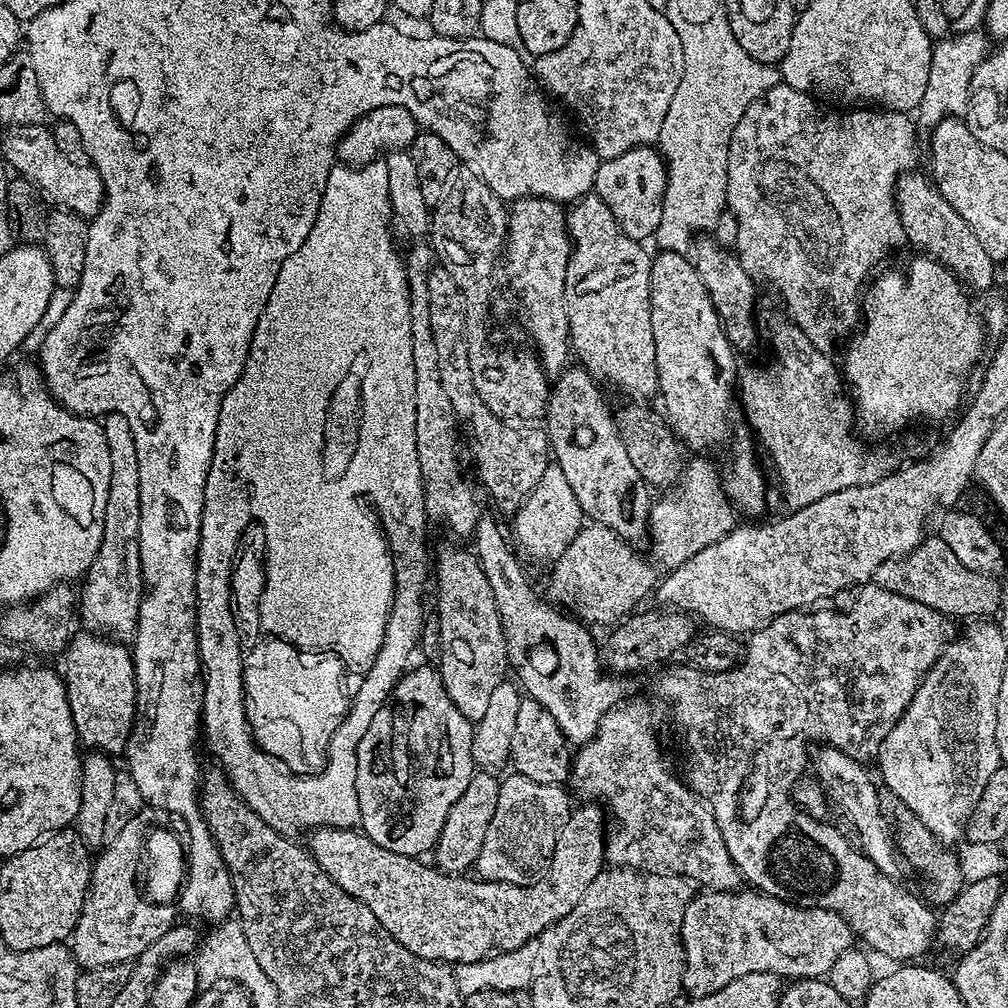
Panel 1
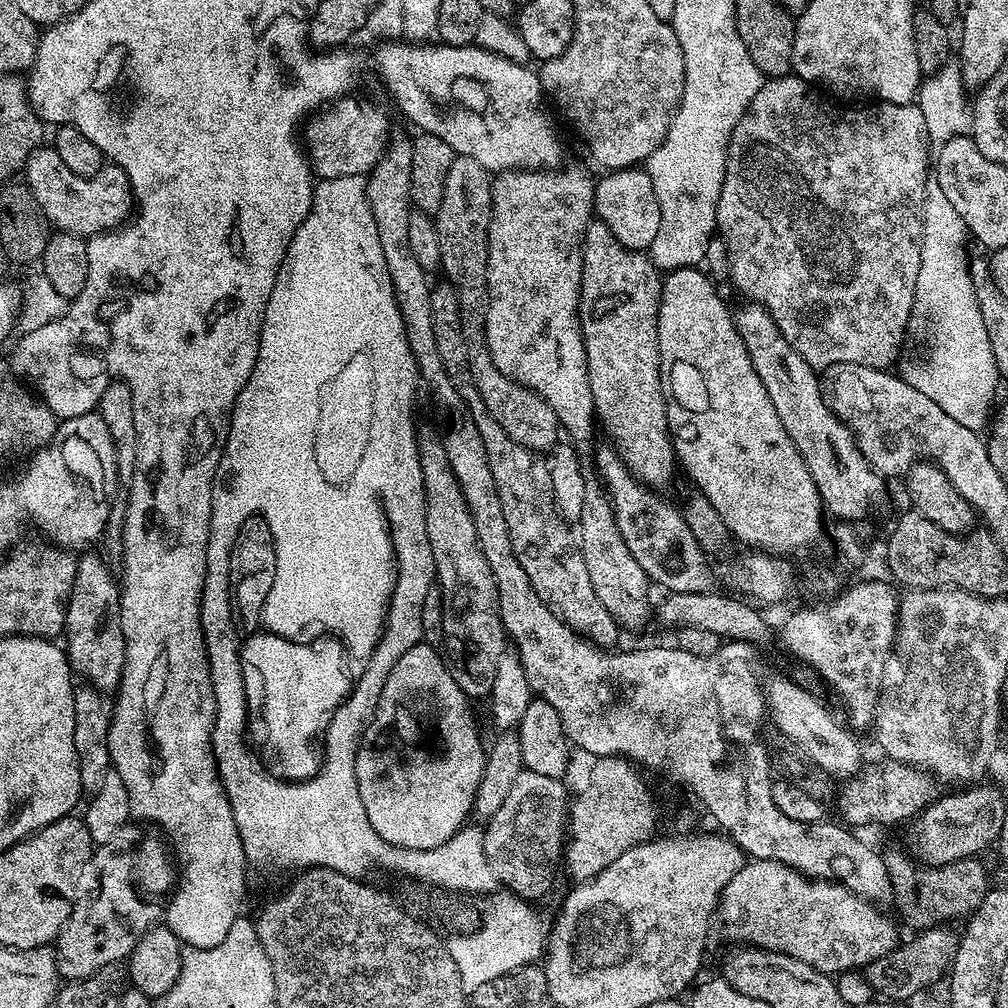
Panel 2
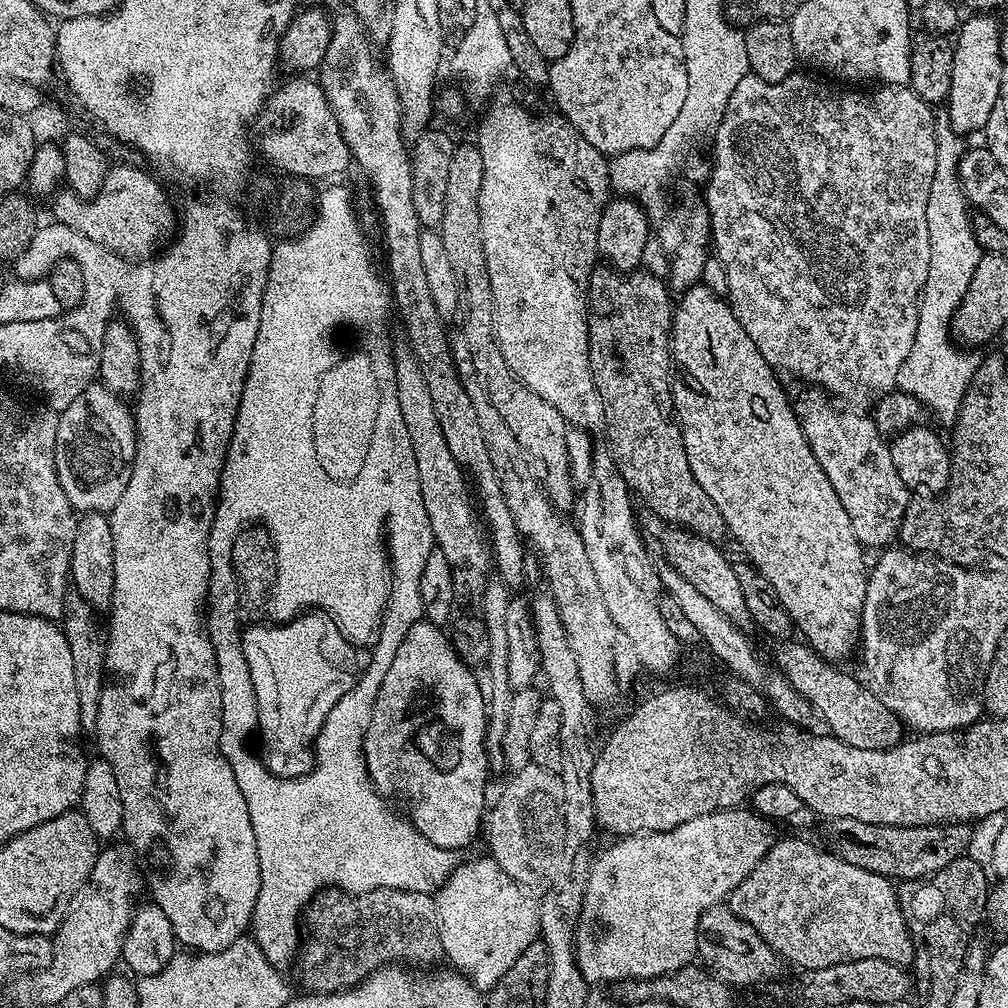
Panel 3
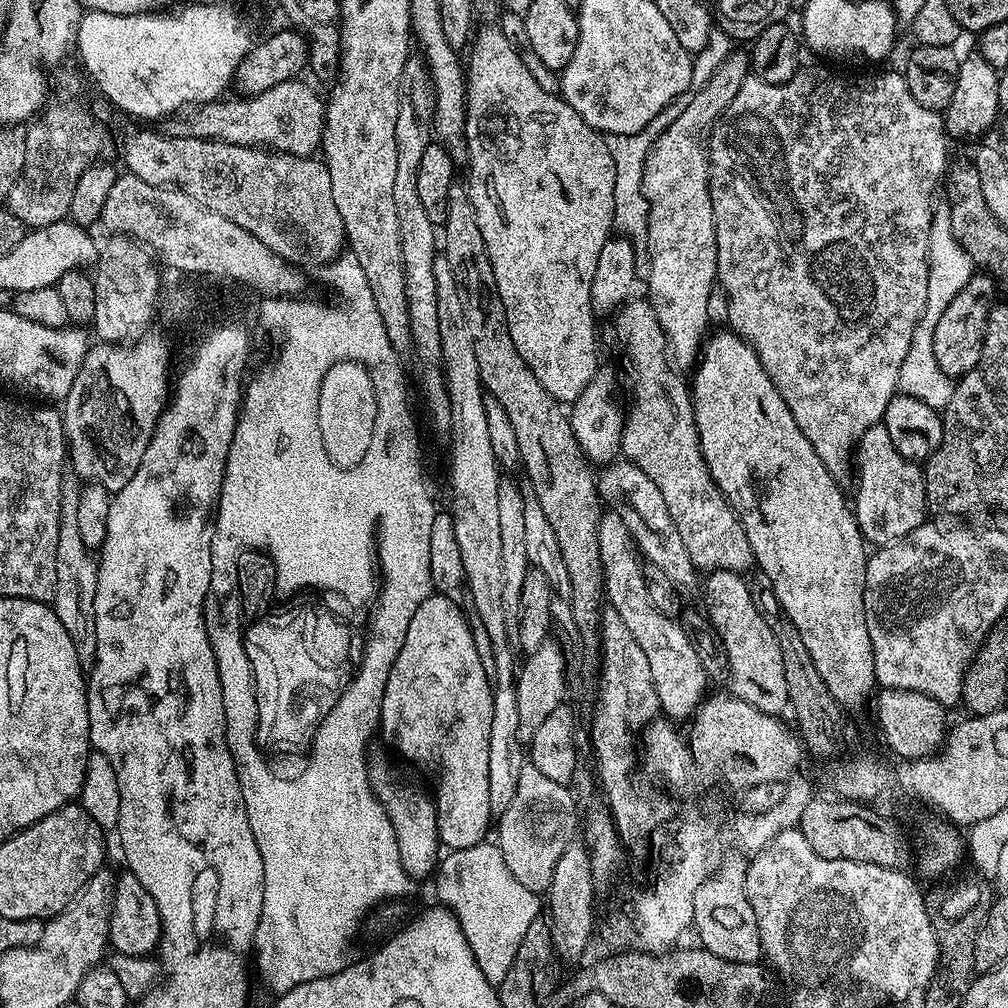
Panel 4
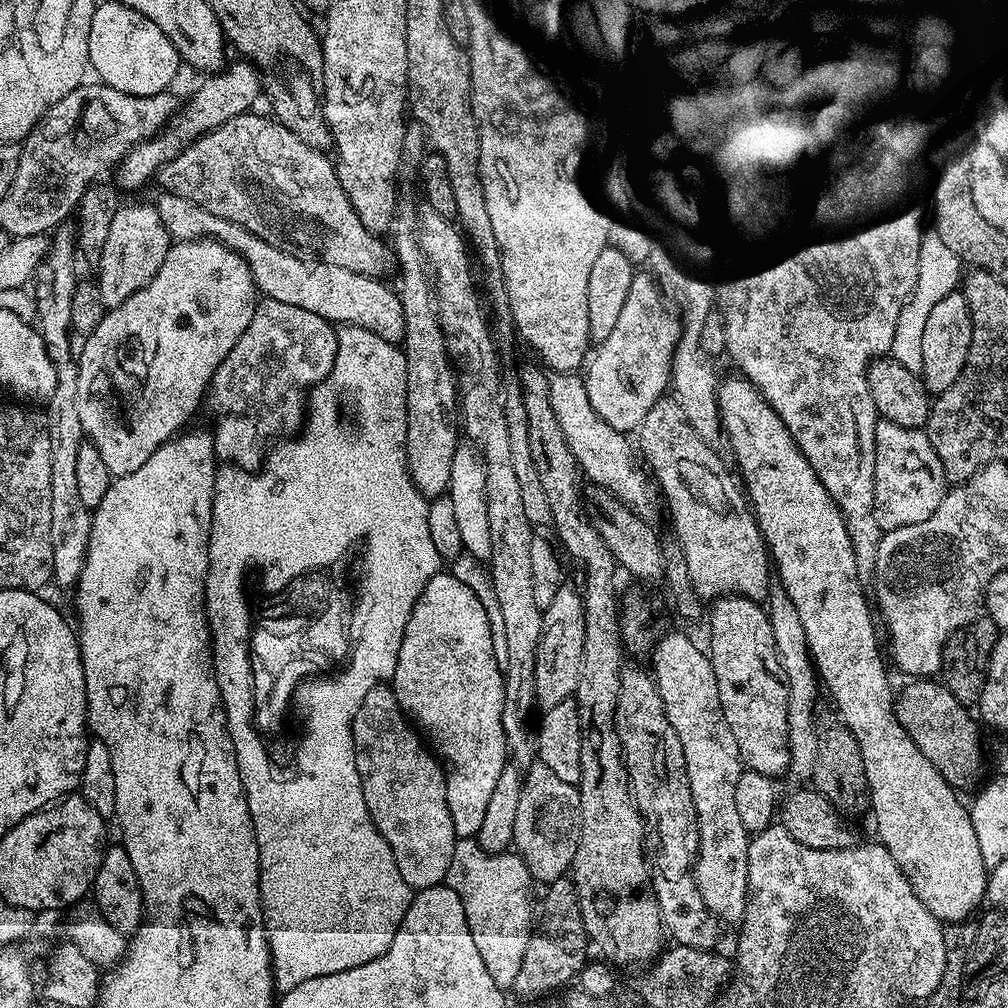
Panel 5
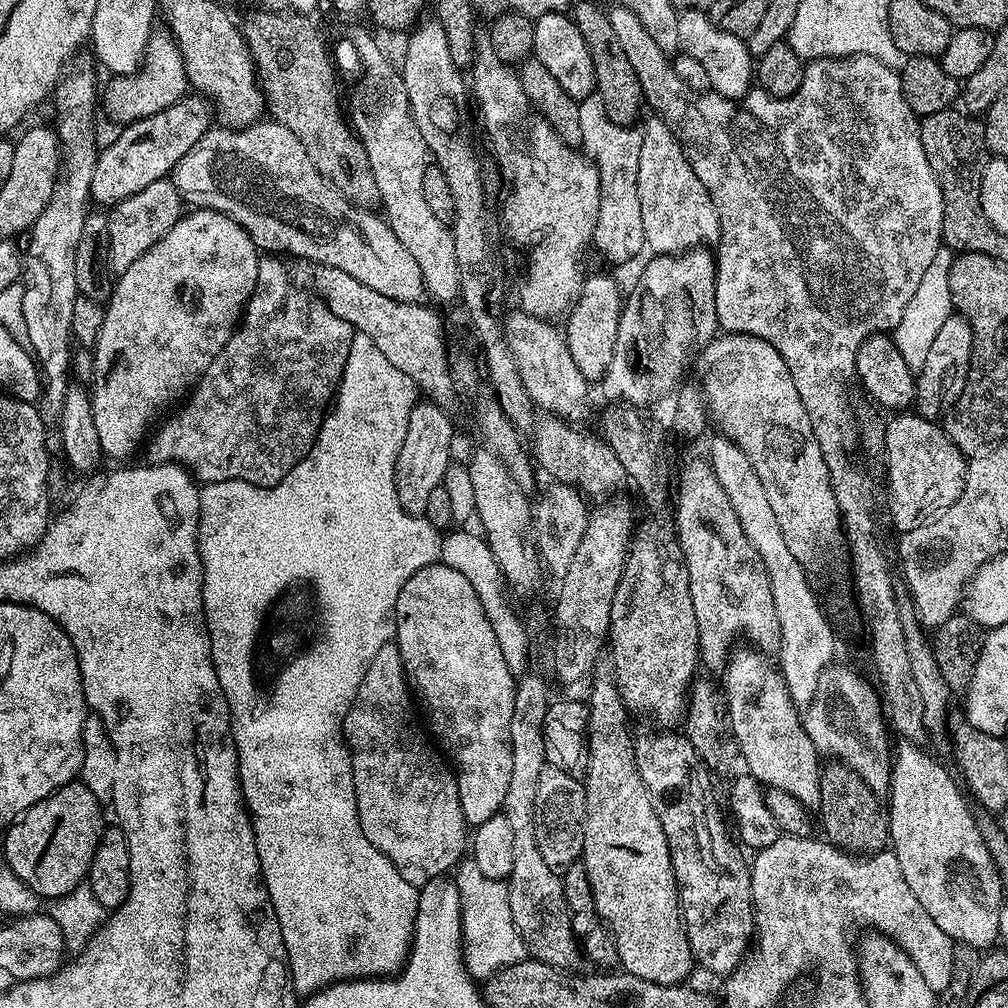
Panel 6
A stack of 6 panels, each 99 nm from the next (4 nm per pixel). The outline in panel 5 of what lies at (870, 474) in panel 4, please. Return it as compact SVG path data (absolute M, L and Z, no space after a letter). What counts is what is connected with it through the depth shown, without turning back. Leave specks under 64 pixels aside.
M883 418L876 421L874 480L876 517L881 533L926 522L926 518L938 510L944 501L944 493L950 488L950 481L932 445L931 435L924 430L902 428Z

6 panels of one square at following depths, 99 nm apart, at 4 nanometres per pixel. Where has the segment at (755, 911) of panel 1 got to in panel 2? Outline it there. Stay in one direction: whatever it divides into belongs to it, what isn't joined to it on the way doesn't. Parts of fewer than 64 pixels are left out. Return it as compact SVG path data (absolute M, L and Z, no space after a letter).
M749 859L726 882L720 895L718 920L724 923L732 942L743 942L745 945L768 948L772 952L781 952L787 956L798 958L798 962L806 962L819 972L841 974L849 970L860 970L872 960L882 958L897 947L896 932L892 924L883 916L877 905L856 896L843 884L830 880L813 880L795 872L790 866L779 864L773 860Z

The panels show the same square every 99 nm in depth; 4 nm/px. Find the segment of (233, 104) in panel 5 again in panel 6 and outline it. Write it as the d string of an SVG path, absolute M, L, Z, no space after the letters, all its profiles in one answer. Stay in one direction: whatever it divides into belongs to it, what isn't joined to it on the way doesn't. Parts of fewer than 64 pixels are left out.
M199 94L183 96L174 106L166 106L158 114L150 114L141 120L125 124L120 133L99 149L96 158L96 173L92 183L92 200L95 203L115 206L126 198L146 190L150 182L165 179L178 161L190 154L190 146L202 138L214 124L214 108Z

